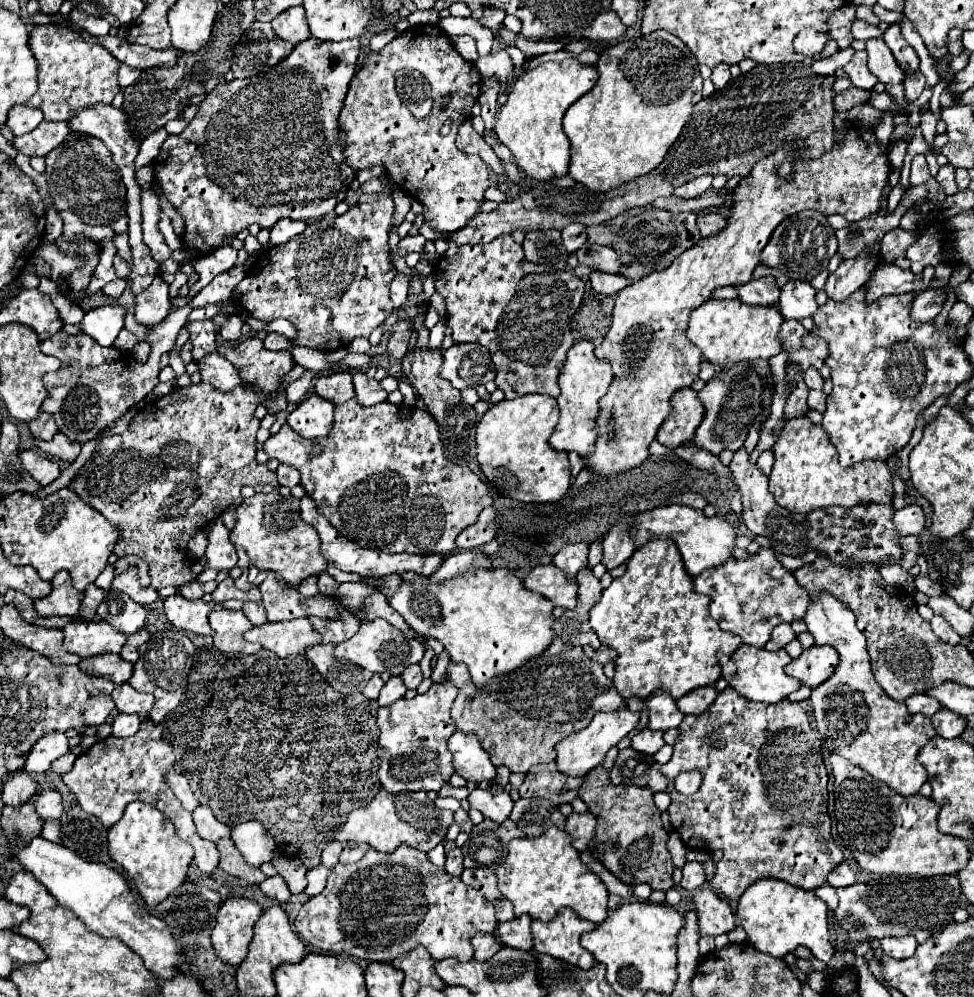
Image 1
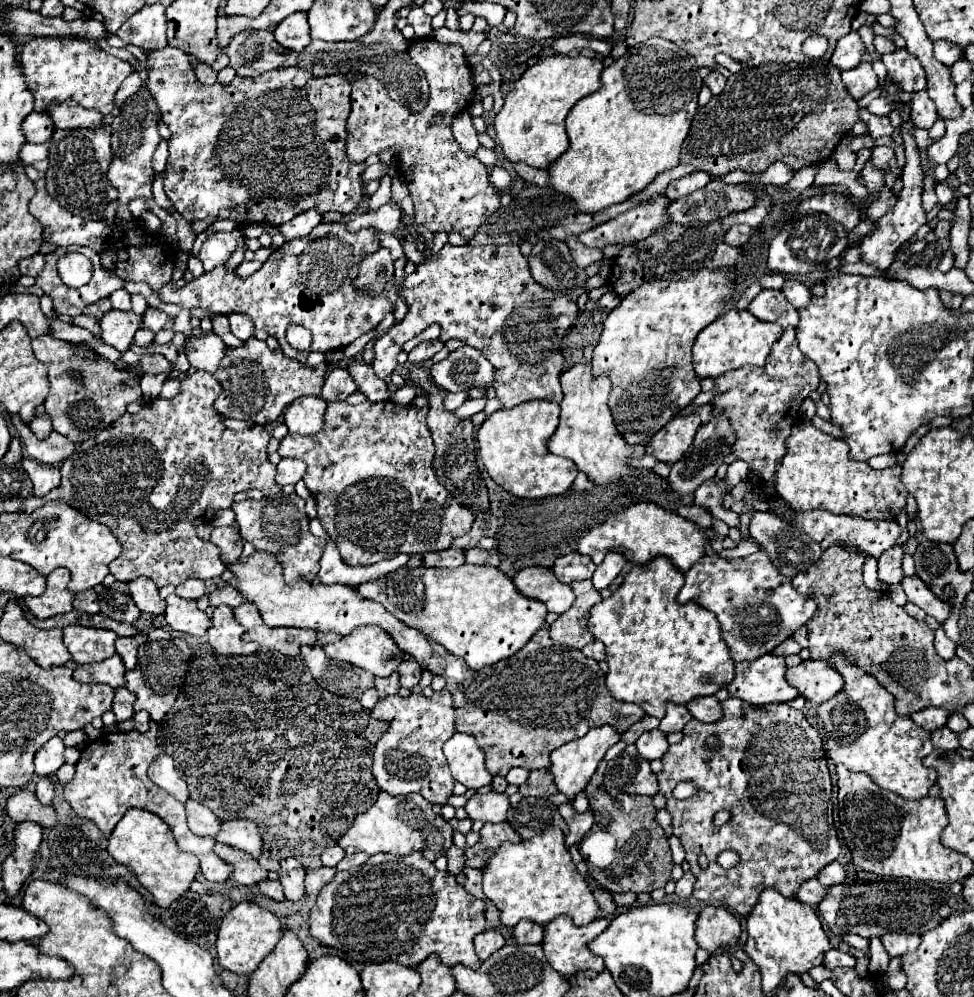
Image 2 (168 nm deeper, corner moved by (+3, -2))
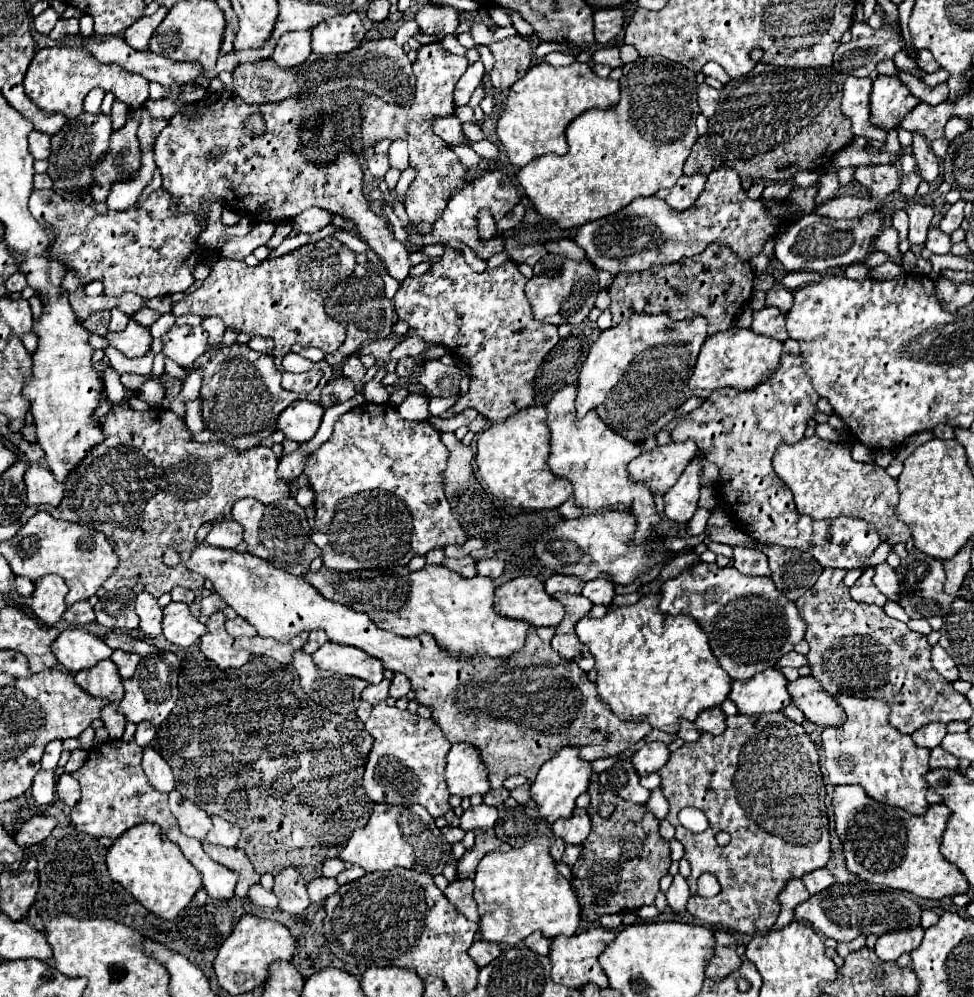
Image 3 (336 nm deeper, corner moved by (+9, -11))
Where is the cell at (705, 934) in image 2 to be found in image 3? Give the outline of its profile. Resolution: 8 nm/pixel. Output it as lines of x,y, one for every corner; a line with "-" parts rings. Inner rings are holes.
718,930
714,936
716,936
716,950
714,958
708,962
706,978
724,980
726,976
730,976
730,972
740,968
742,960
736,954
736,940
732,938
732,934
728,934
726,930

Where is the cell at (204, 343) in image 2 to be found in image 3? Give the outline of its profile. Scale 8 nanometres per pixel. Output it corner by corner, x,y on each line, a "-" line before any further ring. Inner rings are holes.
172,326
162,336
164,348
162,352
178,362
180,366
190,366
194,360
198,360
204,350
208,348
208,334
202,326

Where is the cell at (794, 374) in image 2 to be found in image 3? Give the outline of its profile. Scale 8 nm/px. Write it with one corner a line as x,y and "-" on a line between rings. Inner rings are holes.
786,340
782,366
766,382
748,392
720,388
700,408
686,414
672,428
670,438
672,442
694,440
702,456
718,466
722,482
718,494
726,504
732,504
728,506
732,518
746,534
754,534
754,540
810,552
824,568
860,568
880,544
874,526
848,516
816,522
798,514
792,492
772,468
772,456
782,442
792,444
804,438
808,420
818,412
818,400
820,396
802,366
798,342

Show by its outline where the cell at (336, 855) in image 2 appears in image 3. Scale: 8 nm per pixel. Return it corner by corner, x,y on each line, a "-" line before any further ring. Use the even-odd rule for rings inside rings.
330,858
330,860
324,862
322,874
324,874
326,878
336,878
342,870
344,870
344,862
342,862
340,858

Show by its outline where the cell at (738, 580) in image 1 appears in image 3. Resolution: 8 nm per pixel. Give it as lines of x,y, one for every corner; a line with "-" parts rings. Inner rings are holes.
698,562
686,568
680,576
666,580
660,586
660,596
662,598
658,608
664,614
688,614
698,622
698,626
702,626
702,630
708,634
712,654
716,656
718,664
730,674
732,680
748,680
758,672
774,668
784,654
794,650
794,646
804,638
806,632
806,622
800,618
796,604
786,600
786,596
778,592
772,578
746,576
740,574
734,566
720,568
718,564

